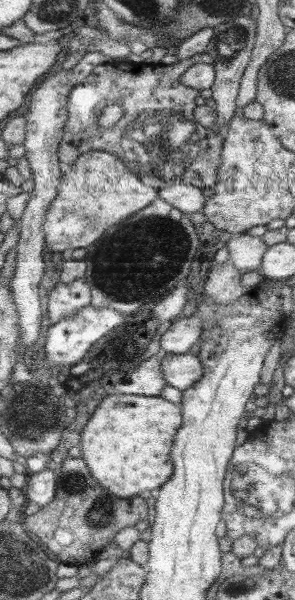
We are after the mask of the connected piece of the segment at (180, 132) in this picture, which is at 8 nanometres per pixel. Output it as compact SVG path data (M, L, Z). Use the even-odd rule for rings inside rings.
M198 54L190 60L177 61L169 66L146 65L143 61L131 59L113 61L96 67L92 75L75 86L71 92L69 119L64 141L59 150L59 160L72 166L87 152L108 151L119 156L123 163L148 186L160 189L166 185L186 183L200 187L206 192L212 192L215 184L219 183L219 166L223 163L226 137L196 121L195 110L198 104L194 100L200 96L200 89L190 88L182 82L184 74L200 62L201 56L202 54ZM116 103L124 108L124 116L114 125L114 128L96 130L96 120L103 115L100 112L104 112L107 106Z

